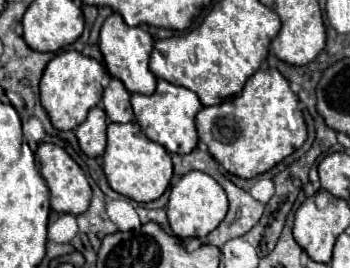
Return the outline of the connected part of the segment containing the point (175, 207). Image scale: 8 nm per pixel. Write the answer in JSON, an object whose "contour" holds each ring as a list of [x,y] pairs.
{"contour":[[[188,172],[186,176],[180,178],[176,186],[172,186],[166,212],[168,212],[170,228],[178,238],[186,238],[186,236],[204,238],[224,220],[228,212],[228,198],[222,186],[212,176],[204,172]]]}

